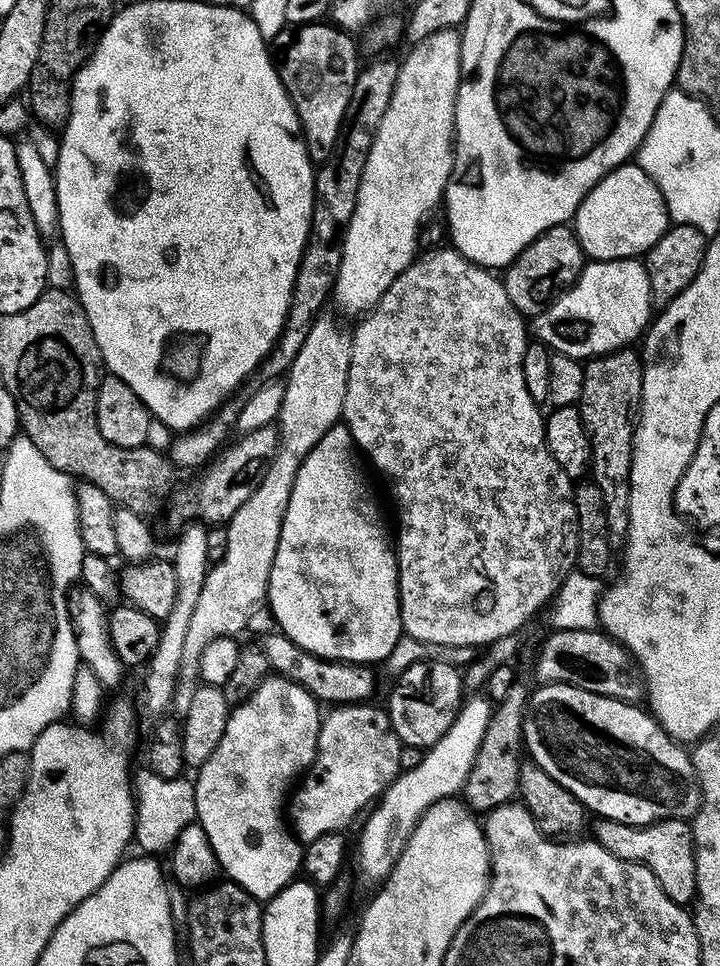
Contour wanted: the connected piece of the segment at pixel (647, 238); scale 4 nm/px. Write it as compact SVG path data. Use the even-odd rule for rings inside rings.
M635 162L619 164L582 198L572 219L572 229L585 255L593 261L645 255L668 231L671 220L662 190Z

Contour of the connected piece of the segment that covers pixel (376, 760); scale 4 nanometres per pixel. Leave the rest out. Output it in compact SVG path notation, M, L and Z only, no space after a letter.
M368 702L342 704L329 707L323 713L312 767L303 773L302 779L295 785L290 796L290 803L286 808L287 815L290 817L291 831L297 840L307 842L318 838L318 834L347 829L347 824L356 815L359 817L379 797L380 793L400 775L399 750L401 742L396 737L396 731L392 728L387 711L383 707L371 708L371 706L372 704Z

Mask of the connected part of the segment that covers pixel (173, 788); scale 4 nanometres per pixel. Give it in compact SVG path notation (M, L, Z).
M141 770L135 773L134 776L134 795L136 798L136 831L134 833L134 844L141 853L144 854L160 854L156 852L164 852L167 853L169 849L172 848L176 839L180 834L182 834L182 830L185 830L186 827L190 826L196 820L196 785L193 783L191 779L184 780L185 777L183 775L176 776L173 780L170 778L158 778L158 774L154 774L153 772L147 770Z

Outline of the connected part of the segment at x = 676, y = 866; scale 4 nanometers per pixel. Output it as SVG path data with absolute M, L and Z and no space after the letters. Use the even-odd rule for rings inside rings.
M597 819L594 839L601 844L610 854L614 854L623 860L629 860L635 864L644 864L652 871L654 878L662 886L664 893L675 904L691 905L696 900L695 856L698 847L697 841L692 837L692 826L686 820L655 820L652 824L623 824L617 820Z

